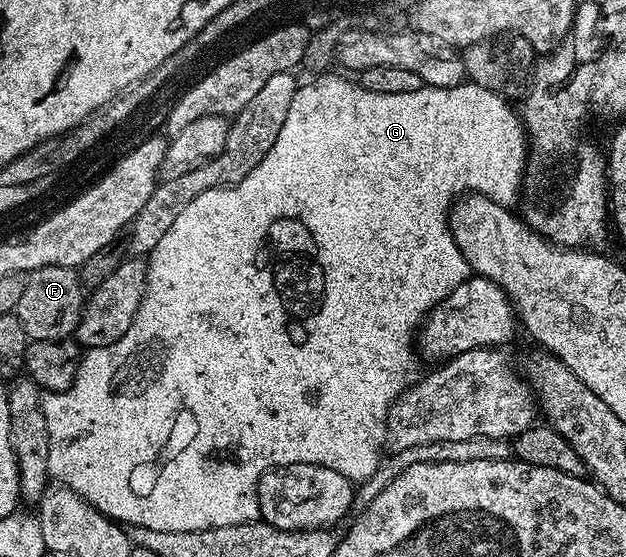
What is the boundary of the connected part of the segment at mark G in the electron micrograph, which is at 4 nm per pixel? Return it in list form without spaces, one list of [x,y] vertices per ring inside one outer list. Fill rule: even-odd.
[[[323,75],[318,79],[311,79],[308,85],[303,83],[298,86],[293,95],[292,106],[287,112],[285,123],[281,127],[281,131],[274,134],[273,140],[275,142],[268,147],[267,154],[259,162],[256,160],[246,170],[246,172],[248,171],[247,174],[244,172],[234,183],[224,184],[218,189],[201,191],[201,195],[197,195],[197,199],[193,199],[193,203],[189,203],[185,207],[185,211],[181,211],[181,215],[177,215],[177,219],[173,219],[173,227],[169,227],[169,231],[165,231],[165,235],[161,235],[157,247],[153,247],[153,251],[146,258],[147,279],[143,282],[143,298],[137,307],[137,313],[133,315],[133,323],[129,327],[129,331],[125,331],[125,335],[121,335],[121,339],[117,339],[117,343],[109,343],[109,347],[86,350],[76,364],[75,377],[70,385],[58,391],[47,391],[42,394],[45,423],[51,428],[52,438],[55,438],[51,442],[47,457],[91,457],[91,465],[95,465],[95,477],[103,477],[103,505],[107,505],[107,509],[111,509],[110,518],[119,521],[123,519],[126,522],[124,524],[147,526],[155,531],[205,531],[207,528],[258,522],[261,517],[259,512],[259,477],[268,469],[296,465],[297,463],[309,463],[310,465],[329,467],[333,471],[345,475],[348,481],[361,483],[370,477],[380,465],[381,456],[379,457],[379,449],[375,446],[375,424],[378,421],[380,424],[386,418],[388,409],[394,404],[396,398],[413,381],[411,372],[415,369],[416,353],[413,348],[413,338],[417,333],[417,324],[424,318],[425,314],[442,303],[448,295],[457,291],[457,287],[461,287],[461,283],[465,283],[473,273],[471,266],[468,265],[462,252],[458,249],[449,226],[447,208],[451,205],[451,196],[457,193],[463,181],[480,181],[483,184],[490,184],[493,179],[499,179],[503,176],[509,179],[508,184],[510,186],[518,186],[521,181],[521,173],[518,168],[514,168],[514,165],[522,166],[524,164],[527,145],[525,131],[521,126],[518,114],[507,109],[505,103],[507,101],[502,96],[483,86],[460,83],[452,85],[449,89],[424,87],[417,91],[389,94],[367,89],[362,83],[355,82],[354,85],[353,82],[346,81],[343,77],[331,76]],[[111,497],[119,497],[119,505],[115,505],[115,501],[111,501]]]

